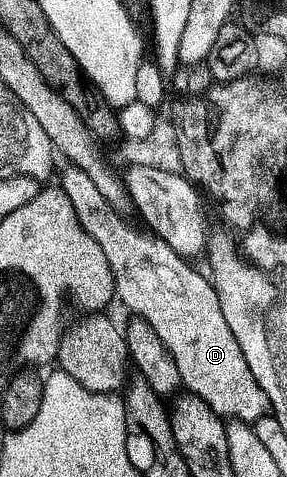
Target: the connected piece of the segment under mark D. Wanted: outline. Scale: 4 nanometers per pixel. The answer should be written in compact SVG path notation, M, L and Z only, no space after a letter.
M65 166L60 186L72 201L81 227L100 245L106 254L109 267L116 281L117 296L132 311L132 315L145 319L154 327L178 367L183 386L205 401L224 419L256 424L271 414L268 395L259 387L242 348L238 345L232 328L220 306L218 295L211 280L202 277L185 258L182 258L160 239L132 227L115 209L113 202L100 193L88 173L76 166Z

